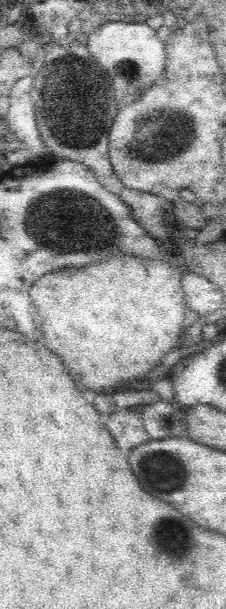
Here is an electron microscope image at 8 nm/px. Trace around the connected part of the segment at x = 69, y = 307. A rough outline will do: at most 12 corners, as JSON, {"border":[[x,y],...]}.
{"border":[[170,248],[46,273],[28,298],[81,390],[181,344]]}

